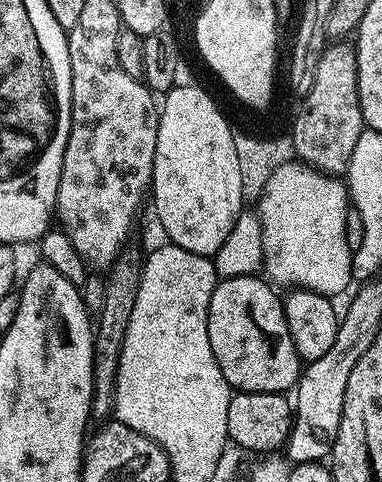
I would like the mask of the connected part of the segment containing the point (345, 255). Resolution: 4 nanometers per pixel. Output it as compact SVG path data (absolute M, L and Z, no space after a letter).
M301 163L275 164L260 198L260 204L262 241L266 247L264 269L265 272L271 273L269 276L275 282L288 281L291 286L312 289L327 295L342 293L352 285L352 252L345 239L348 189L337 176L319 173Z

